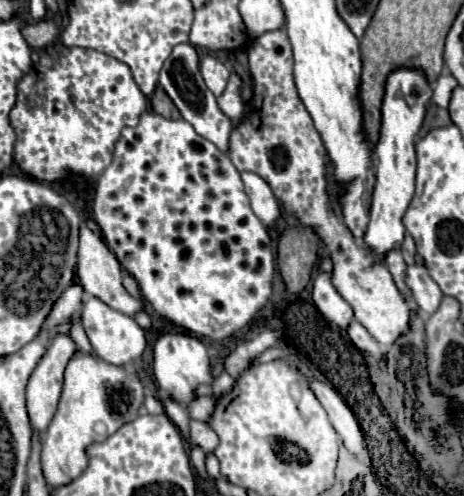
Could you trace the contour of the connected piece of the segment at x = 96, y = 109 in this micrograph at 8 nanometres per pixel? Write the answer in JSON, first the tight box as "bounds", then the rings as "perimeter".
{"bounds":[10,41,148,185],"perimeter":[[[60,41],[48,45],[46,49],[40,51],[40,59],[38,63],[34,65],[34,69],[30,73],[26,73],[20,81],[18,81],[18,95],[16,95],[16,103],[10,111],[10,123],[16,131],[16,143],[14,143],[14,161],[18,163],[18,169],[38,181],[48,181],[48,183],[54,183],[54,181],[64,181],[68,177],[74,177],[78,183],[82,185],[88,185],[92,177],[98,177],[108,165],[110,165],[110,159],[114,157],[114,147],[116,147],[116,141],[120,139],[122,135],[122,129],[124,127],[136,127],[138,125],[138,119],[142,115],[142,111],[148,109],[148,99],[146,95],[142,95],[142,91],[138,89],[138,85],[134,83],[134,77],[132,77],[132,71],[130,67],[126,67],[122,61],[106,55],[106,53],[100,53],[100,51],[94,51],[94,49],[84,49],[84,47],[66,47],[62,45]]]}

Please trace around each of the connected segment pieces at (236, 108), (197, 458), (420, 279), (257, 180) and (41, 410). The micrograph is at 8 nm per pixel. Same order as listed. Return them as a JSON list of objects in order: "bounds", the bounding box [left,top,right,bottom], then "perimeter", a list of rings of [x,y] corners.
[{"bounds":[218,73,244,119],"perimeter":[[[232,73],[226,91],[218,97],[220,109],[222,109],[230,119],[240,119],[240,117],[244,115],[244,105],[242,105],[242,99],[240,99],[238,89],[240,89],[240,77],[238,77],[236,73]]]},{"bounds":[190,443,206,477],"perimeter":[[[190,443],[190,461],[192,461],[194,469],[198,471],[198,475],[200,477],[206,477],[206,471],[204,471],[204,451],[202,451],[202,447]]]},{"bounds":[406,265,442,313],"perimeter":[[[408,265],[406,271],[406,285],[412,291],[412,299],[416,301],[416,305],[426,311],[426,313],[434,313],[440,307],[442,301],[442,291],[438,289],[438,285],[432,281],[432,277],[428,275],[424,265]]]},{"bounds":[242,171,280,227],"perimeter":[[[248,171],[242,173],[242,183],[244,183],[246,195],[250,197],[250,205],[254,213],[262,219],[266,227],[272,227],[280,217],[280,205],[272,195],[272,189],[268,187],[268,183],[256,173],[248,173]]]},{"bounds":[26,335,76,433],"perimeter":[[[58,335],[52,339],[52,343],[48,345],[46,355],[40,359],[40,363],[36,365],[32,377],[28,379],[28,387],[26,387],[26,409],[28,409],[28,417],[30,417],[30,425],[36,433],[44,433],[46,427],[50,425],[58,399],[60,399],[60,391],[62,391],[62,381],[64,381],[64,369],[66,363],[70,361],[70,357],[74,355],[76,345],[68,335]]]}]

